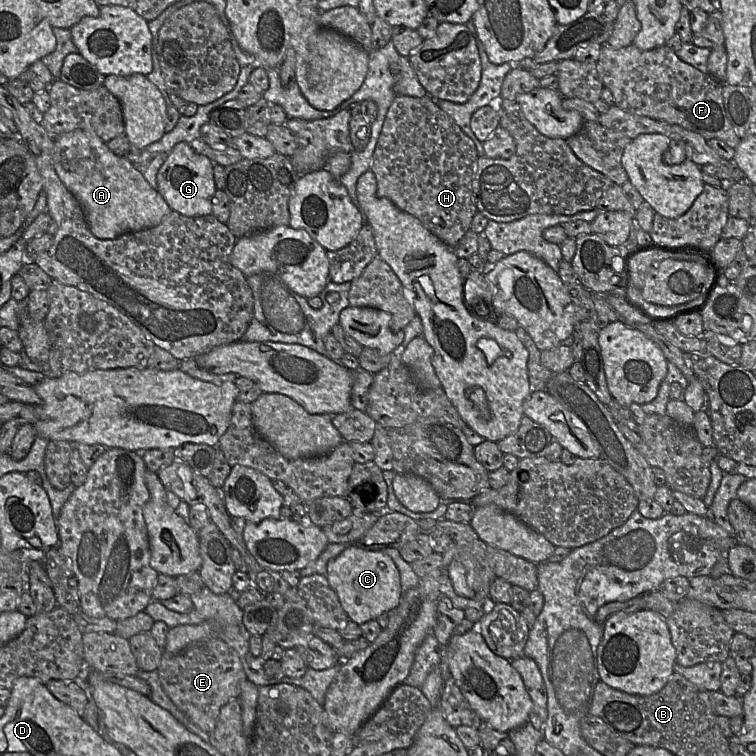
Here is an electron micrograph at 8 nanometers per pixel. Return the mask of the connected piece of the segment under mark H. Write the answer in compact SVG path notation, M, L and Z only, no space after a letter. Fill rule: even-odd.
M397 95L387 111L370 170L377 179L379 197L390 199L455 248L478 212L472 191L478 158L471 138L429 95Z

